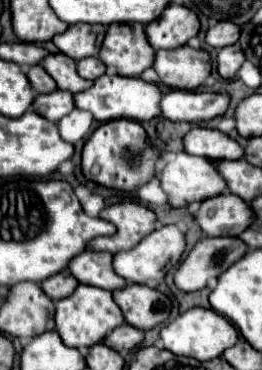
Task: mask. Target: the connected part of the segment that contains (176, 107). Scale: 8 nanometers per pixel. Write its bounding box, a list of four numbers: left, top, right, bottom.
[162,90,230,122]

